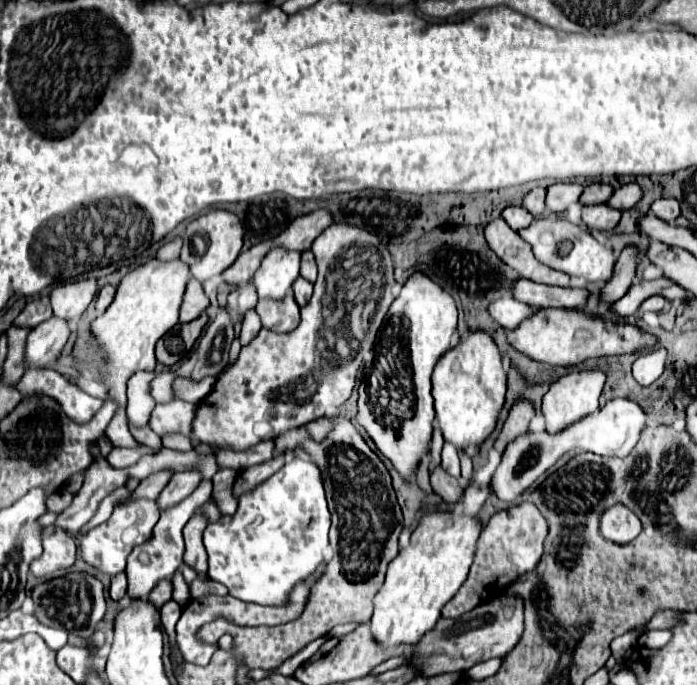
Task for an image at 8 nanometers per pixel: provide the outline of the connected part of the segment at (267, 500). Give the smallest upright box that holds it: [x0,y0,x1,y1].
[204,458,330,606]

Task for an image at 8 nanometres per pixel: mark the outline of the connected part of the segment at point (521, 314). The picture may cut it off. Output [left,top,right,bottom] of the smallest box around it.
[488,298,534,330]

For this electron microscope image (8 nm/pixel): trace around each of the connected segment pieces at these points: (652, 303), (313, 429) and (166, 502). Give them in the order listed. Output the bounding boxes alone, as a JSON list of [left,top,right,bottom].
[[640,296,666,312],[306,418,330,438],[158,468,204,510]]

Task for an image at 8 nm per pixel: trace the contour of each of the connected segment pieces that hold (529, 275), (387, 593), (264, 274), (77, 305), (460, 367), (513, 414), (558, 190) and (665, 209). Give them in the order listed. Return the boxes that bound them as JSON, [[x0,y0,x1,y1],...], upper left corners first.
[[484,218,570,286],[370,512,482,648],[250,250,300,302],[50,278,96,320],[432,332,506,450],[494,398,534,454],[546,184,582,214],[650,198,680,222]]

